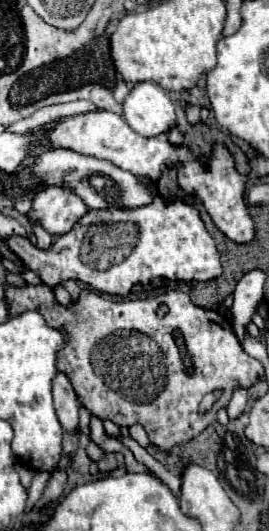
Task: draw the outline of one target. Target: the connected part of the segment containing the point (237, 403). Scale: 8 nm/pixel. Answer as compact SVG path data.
M236 387L232 393L232 399L228 403L228 417L236 419L246 409L246 403L248 403L248 389Z

